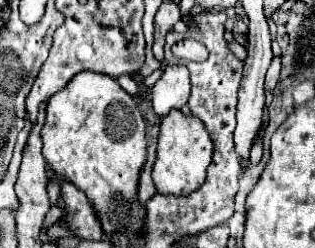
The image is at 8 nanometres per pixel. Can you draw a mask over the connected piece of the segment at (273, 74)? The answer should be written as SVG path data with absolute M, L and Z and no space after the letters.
M275 56L269 70L267 70L267 78L265 78L265 88L273 90L279 82L279 72L281 72L281 56Z

